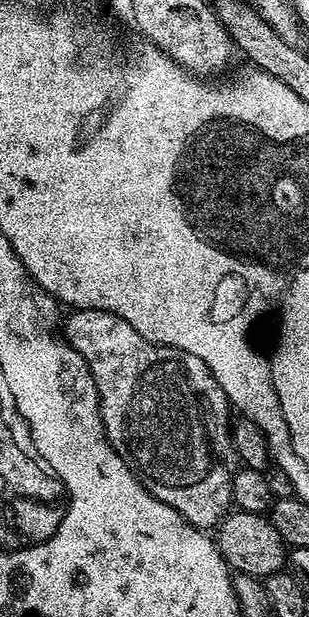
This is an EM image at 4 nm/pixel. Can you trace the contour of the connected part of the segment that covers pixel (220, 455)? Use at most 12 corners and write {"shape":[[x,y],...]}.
{"shape":[[75,309],[107,439],[195,528],[232,512],[233,409],[197,355]]}

